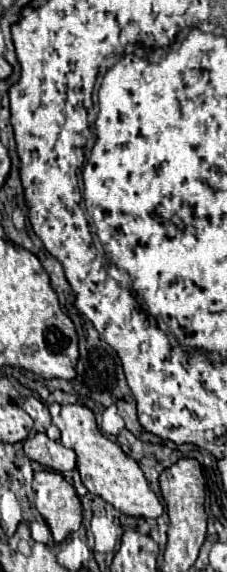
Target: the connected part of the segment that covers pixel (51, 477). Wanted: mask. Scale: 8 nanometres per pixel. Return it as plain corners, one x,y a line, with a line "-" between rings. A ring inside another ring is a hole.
53,470
35,472
35,508
49,524
53,540
63,542
71,532
82,526
83,508
75,488

